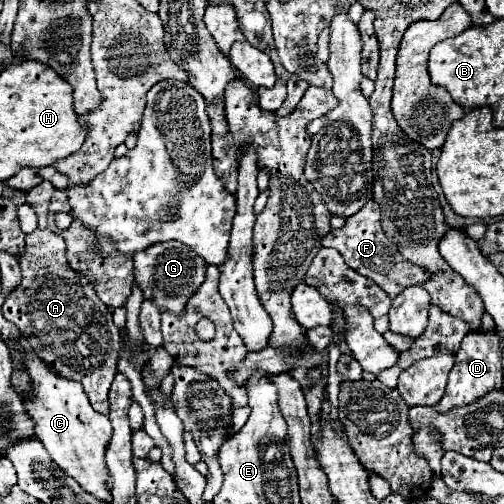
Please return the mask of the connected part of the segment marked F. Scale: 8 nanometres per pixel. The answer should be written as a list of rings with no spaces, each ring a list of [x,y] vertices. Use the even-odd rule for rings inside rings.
[[[369,200],[357,214],[349,216],[341,230],[331,230],[323,238],[321,244],[339,250],[349,268],[371,278],[377,286],[381,286],[387,292],[387,296],[391,300],[403,288],[407,288],[411,284],[421,284],[421,280],[427,278],[427,274],[423,274],[423,270],[419,270],[417,266],[411,266],[411,262],[403,262],[399,250],[395,250],[395,246],[391,246],[391,242],[387,242],[387,236],[383,234],[381,222],[379,222],[379,204],[375,200]]]

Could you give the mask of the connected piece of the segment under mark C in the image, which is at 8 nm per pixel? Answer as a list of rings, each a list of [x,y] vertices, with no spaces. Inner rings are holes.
[[[25,346],[25,370],[33,382],[33,396],[27,398],[27,412],[35,420],[35,436],[45,444],[51,460],[71,478],[79,482],[79,486],[91,496],[111,502],[109,488],[109,468],[105,466],[105,450],[111,440],[113,428],[107,416],[93,410],[87,394],[79,382],[63,380],[55,376],[53,370],[47,368],[31,350]]]

